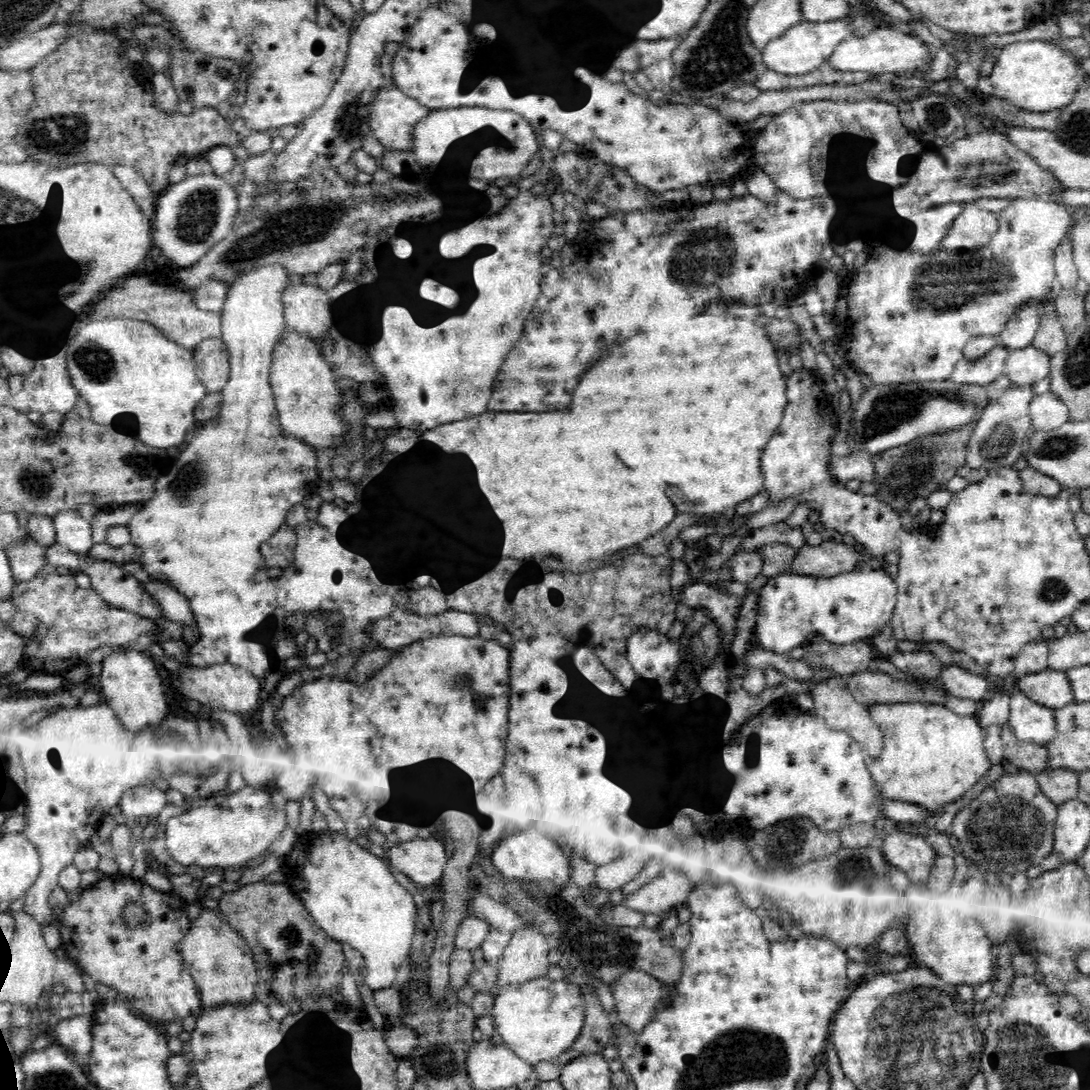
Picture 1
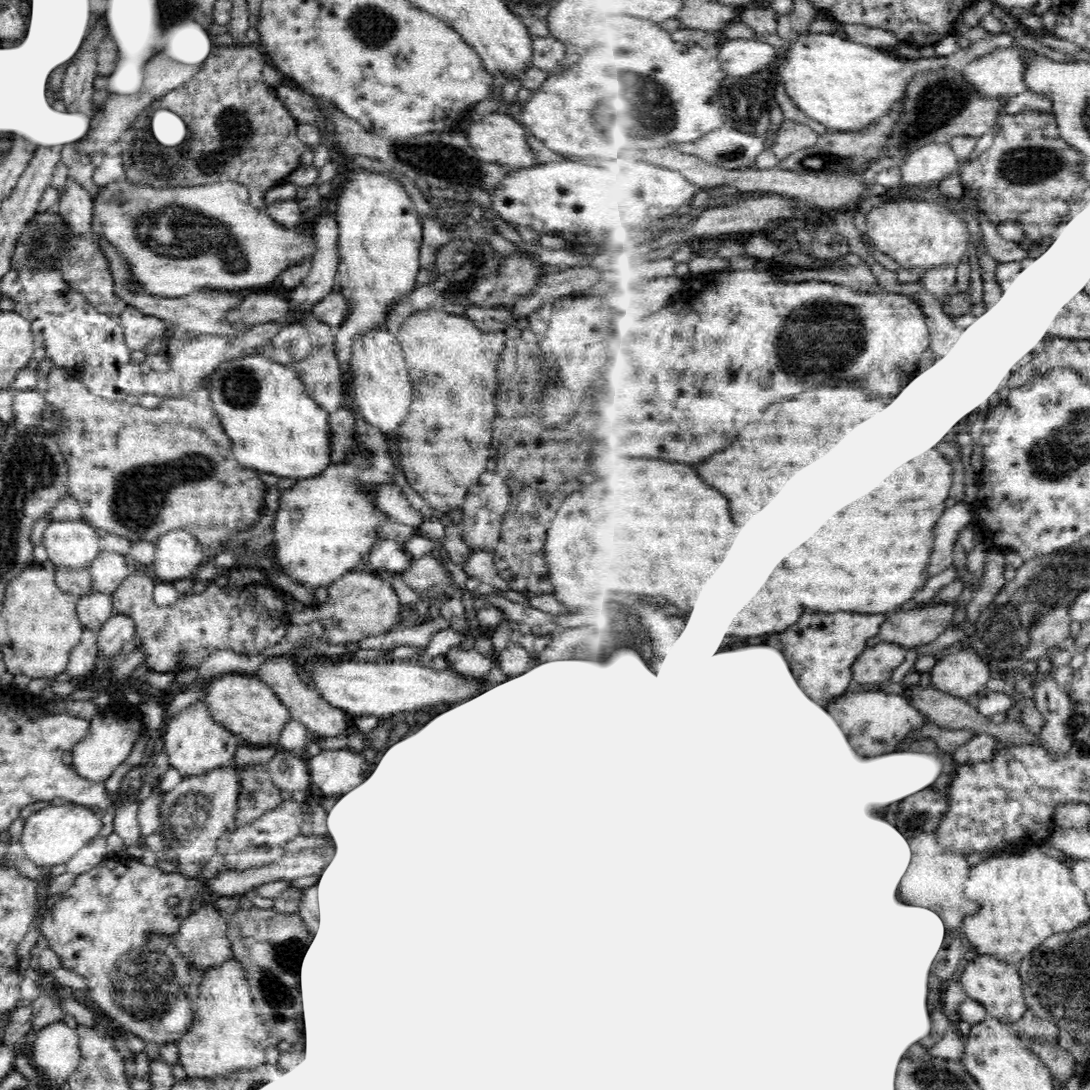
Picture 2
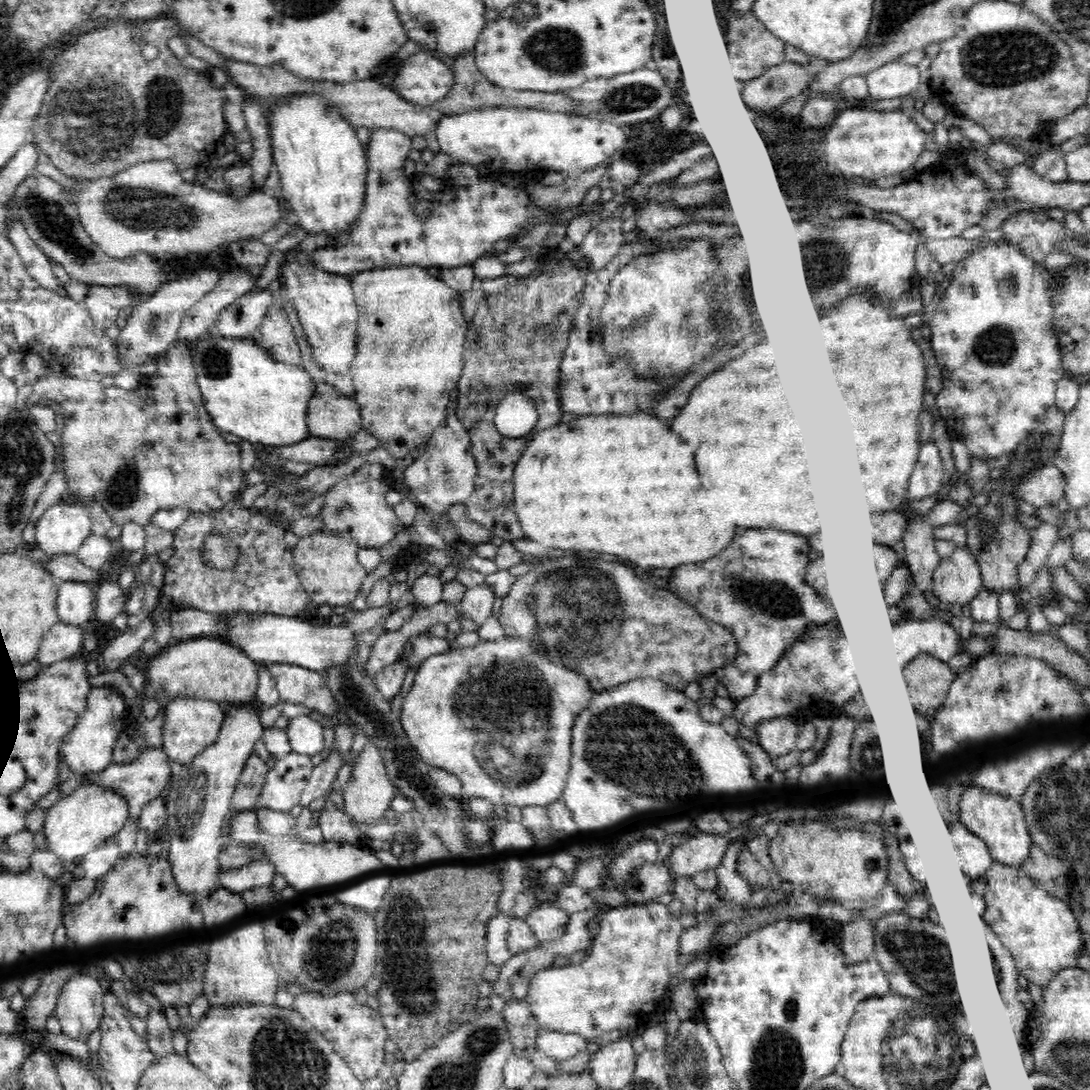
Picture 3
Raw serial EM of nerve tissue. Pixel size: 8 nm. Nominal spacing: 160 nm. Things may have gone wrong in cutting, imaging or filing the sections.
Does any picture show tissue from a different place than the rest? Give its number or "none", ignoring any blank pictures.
none

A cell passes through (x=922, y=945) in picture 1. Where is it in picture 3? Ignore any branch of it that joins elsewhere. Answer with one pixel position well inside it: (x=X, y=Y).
(x=1042, y=933)

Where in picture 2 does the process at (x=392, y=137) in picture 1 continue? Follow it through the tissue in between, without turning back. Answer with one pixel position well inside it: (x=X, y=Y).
(x=501, y=140)

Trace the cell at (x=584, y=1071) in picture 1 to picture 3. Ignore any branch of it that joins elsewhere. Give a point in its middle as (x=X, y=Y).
(x=614, y=1065)

